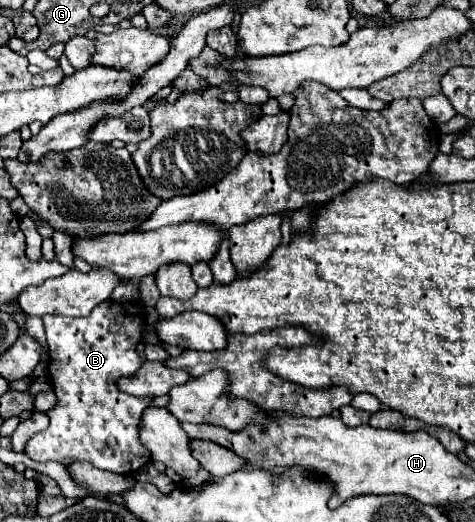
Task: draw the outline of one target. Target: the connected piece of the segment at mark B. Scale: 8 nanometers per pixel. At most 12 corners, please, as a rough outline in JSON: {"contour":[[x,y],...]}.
{"contour":[[145,308],[43,316],[57,402],[25,454],[133,474],[151,462]]}

